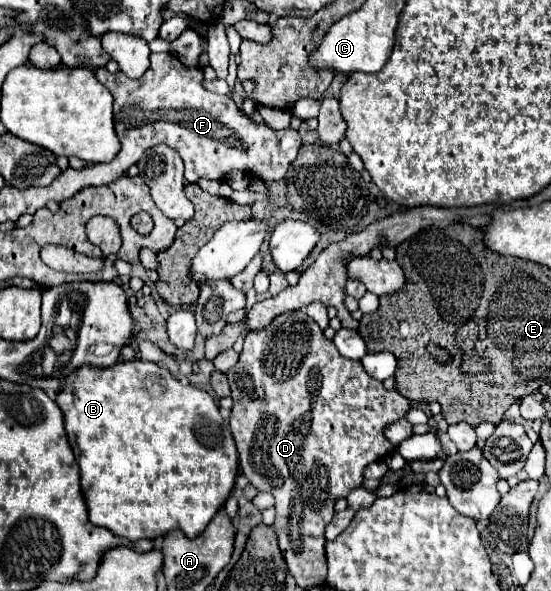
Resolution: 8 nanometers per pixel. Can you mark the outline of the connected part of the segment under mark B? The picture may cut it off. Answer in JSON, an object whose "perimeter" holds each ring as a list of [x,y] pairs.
{"perimeter":[[[138,359],[116,363],[104,371],[80,367],[80,371],[64,379],[56,403],[66,417],[68,441],[80,465],[80,489],[86,499],[88,519],[94,525],[106,527],[128,541],[156,539],[174,529],[194,539],[230,497],[240,469],[230,427],[206,391],[182,385],[166,367]]]}

